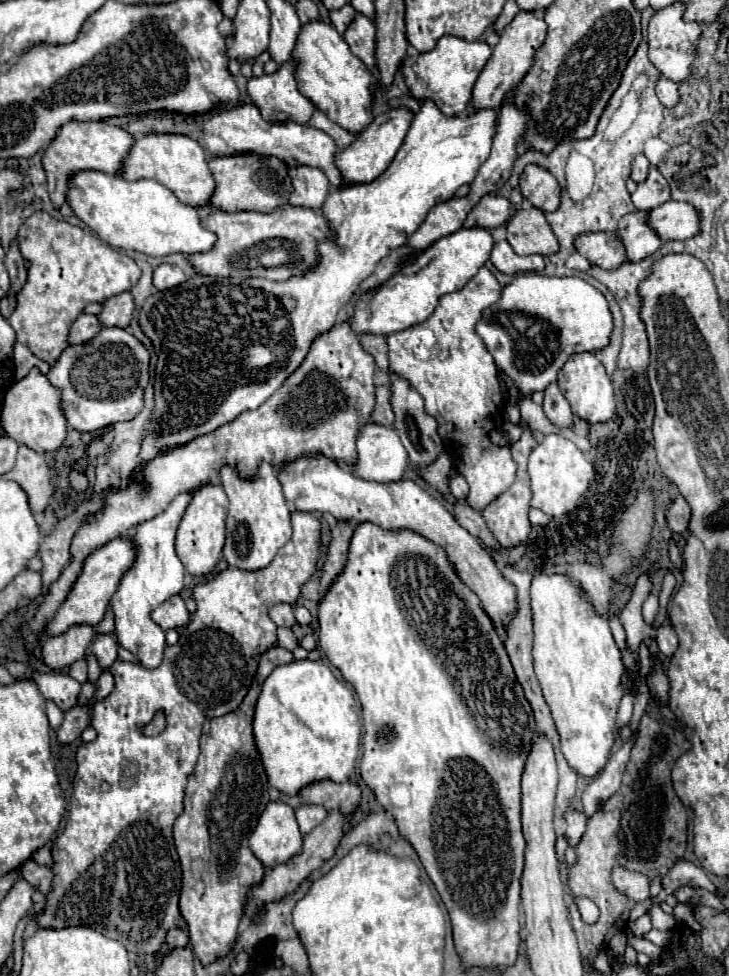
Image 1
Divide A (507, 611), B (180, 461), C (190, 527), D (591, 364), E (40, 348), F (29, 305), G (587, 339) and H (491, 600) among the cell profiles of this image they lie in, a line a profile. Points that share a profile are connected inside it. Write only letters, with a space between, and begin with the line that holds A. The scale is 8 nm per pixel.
A H
B
C
D
E F
G

